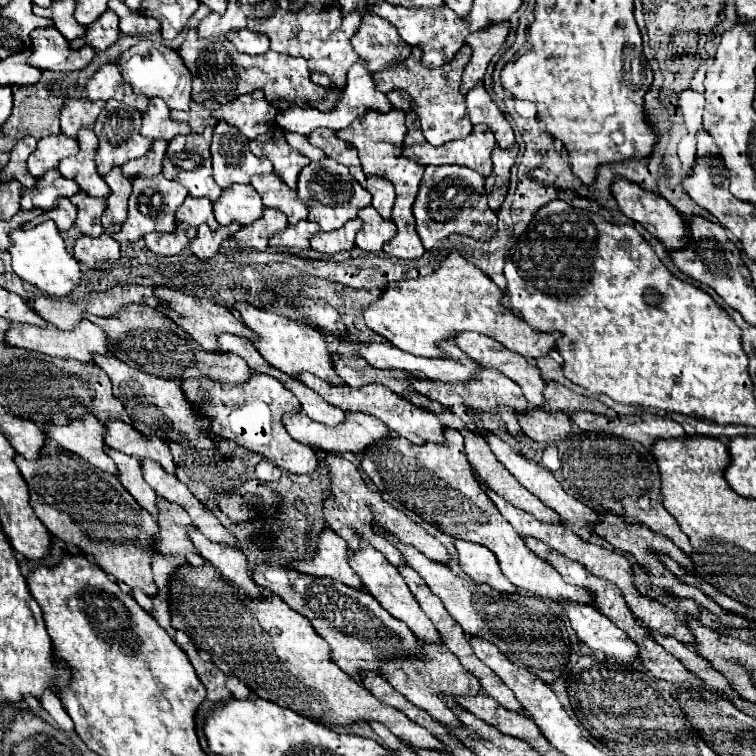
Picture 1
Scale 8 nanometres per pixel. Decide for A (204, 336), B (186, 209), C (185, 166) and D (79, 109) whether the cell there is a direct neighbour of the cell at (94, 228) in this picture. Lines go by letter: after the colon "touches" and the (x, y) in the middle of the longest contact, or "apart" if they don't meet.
A: apart
B: apart
C: apart
D: apart

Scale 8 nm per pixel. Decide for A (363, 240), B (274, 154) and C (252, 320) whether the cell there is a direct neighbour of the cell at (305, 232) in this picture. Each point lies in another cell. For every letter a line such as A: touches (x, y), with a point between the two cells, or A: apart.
A: apart
B: apart
C: apart

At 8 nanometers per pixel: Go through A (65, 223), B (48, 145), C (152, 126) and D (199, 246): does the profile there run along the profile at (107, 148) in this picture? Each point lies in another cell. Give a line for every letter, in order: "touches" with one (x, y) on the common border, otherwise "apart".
A: apart
B: apart
C: touches (141, 133)
D: apart

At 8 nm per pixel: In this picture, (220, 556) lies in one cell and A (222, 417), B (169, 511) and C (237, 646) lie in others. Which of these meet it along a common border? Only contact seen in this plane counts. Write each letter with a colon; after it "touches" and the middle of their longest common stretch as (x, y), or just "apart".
A: apart
B: touches (193, 542)
C: touches (233, 583)

